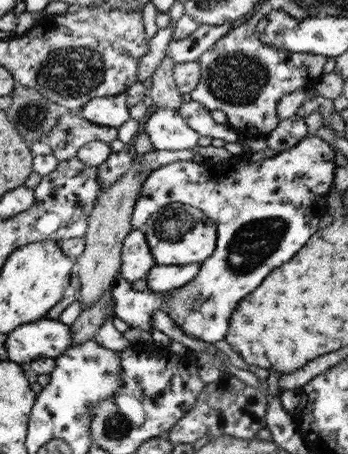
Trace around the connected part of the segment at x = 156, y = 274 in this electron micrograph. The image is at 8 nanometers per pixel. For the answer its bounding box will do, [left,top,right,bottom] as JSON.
[146,262,202,293]

